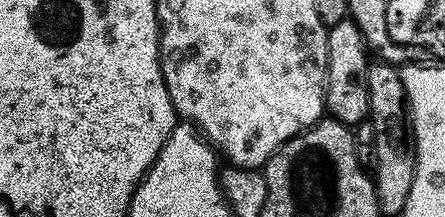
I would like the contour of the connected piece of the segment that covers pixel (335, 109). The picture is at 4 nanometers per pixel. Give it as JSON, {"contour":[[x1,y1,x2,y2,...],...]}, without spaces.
{"contour":[[351,17,328,27,326,56,328,75,324,78,324,109,339,122,345,122,348,127,355,128,367,119,370,108,370,92,366,89,370,51,358,24,354,24]]}

